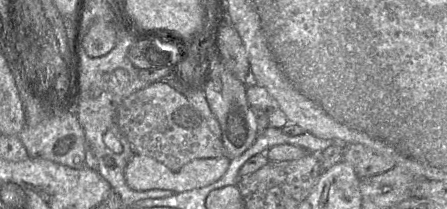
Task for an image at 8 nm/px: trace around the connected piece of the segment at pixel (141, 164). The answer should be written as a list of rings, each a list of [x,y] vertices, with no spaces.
[[[134,154],[125,167],[124,175],[128,186],[136,191],[163,189],[182,193],[216,182],[227,171],[229,162],[230,160],[227,157],[195,159],[182,166],[178,171],[172,171],[154,158]]]

